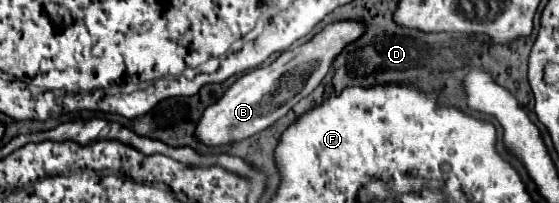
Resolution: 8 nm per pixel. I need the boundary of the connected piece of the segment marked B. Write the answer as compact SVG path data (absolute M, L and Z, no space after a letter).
M342 21L342 23L326 25L306 45L292 47L292 49L284 51L274 63L270 63L266 67L258 67L258 69L250 71L248 75L240 77L224 93L224 97L218 103L210 105L204 111L204 115L196 127L196 137L202 143L206 143L208 147L214 147L214 145L226 145L226 143L246 139L246 137L274 125L300 99L308 97L318 87L318 83L328 73L332 59L342 51L342 47L346 47L352 39L358 39L362 33L364 33L364 23L356 23L356 21Z

